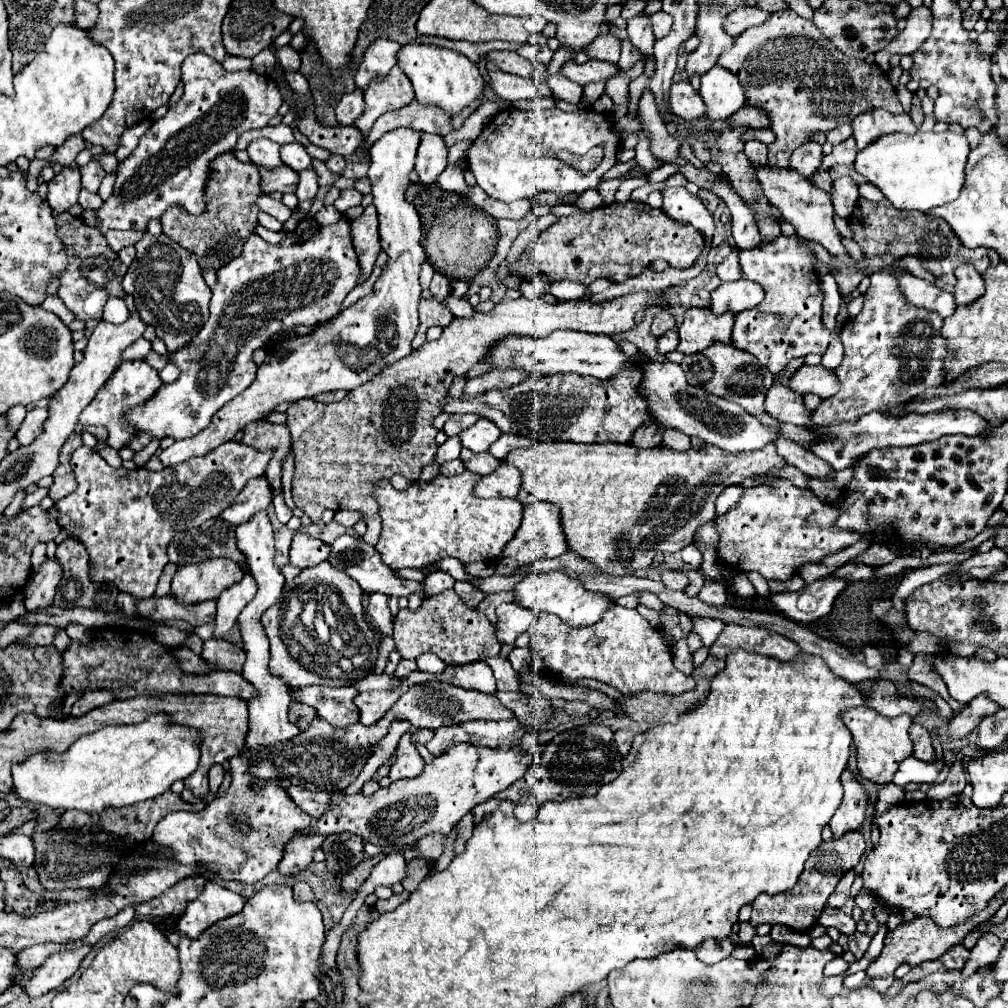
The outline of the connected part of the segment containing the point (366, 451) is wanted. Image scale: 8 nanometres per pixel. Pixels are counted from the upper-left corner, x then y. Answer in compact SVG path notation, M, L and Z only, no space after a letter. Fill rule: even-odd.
M668 289L658 291L638 291L628 293L610 301L592 303L590 299L578 301L556 301L548 303L544 299L528 299L520 297L516 301L500 301L494 311L490 313L474 313L470 319L454 317L448 327L444 327L442 337L438 341L426 341L416 353L392 363L372 381L364 383L364 387L356 387L348 391L342 401L336 403L316 403L312 399L294 401L286 415L286 425L292 435L292 451L296 455L296 473L292 479L292 497L298 509L312 517L314 523L320 521L324 509L348 509L356 511L364 517L368 529L364 533L364 541L376 545L380 537L380 515L376 511L376 501L368 491L372 491L372 483L378 477L394 477L402 475L408 481L418 481L420 473L426 465L436 459L438 443L436 433L438 429L432 427L436 415L440 415L440 399L452 387L452 379L456 375L466 375L474 363L484 359L496 343L504 341L506 337L548 337L558 329L572 329L572 331L586 331L586 333L606 333L616 335L632 329L636 325L634 317L638 311L648 311L654 307L662 307L664 299L668 297Z

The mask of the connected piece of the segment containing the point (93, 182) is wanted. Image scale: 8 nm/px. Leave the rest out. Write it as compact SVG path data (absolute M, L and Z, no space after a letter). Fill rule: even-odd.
M90 161L86 167L80 167L80 171L82 171L84 189L90 191L90 193L98 193L100 183L102 183L102 179L106 177L106 171L104 171L96 161Z

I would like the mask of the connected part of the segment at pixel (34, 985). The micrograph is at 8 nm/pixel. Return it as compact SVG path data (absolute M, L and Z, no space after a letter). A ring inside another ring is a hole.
M82 947L78 951L60 951L50 955L32 975L32 979L22 979L20 985L28 995L38 997L56 987L60 987L68 977L72 977L80 965L80 961L88 955L90 947Z

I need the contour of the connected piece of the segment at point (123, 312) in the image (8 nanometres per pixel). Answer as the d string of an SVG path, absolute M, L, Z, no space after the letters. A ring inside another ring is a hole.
M110 297L104 306L102 320L120 324L129 317L129 311L124 299Z

